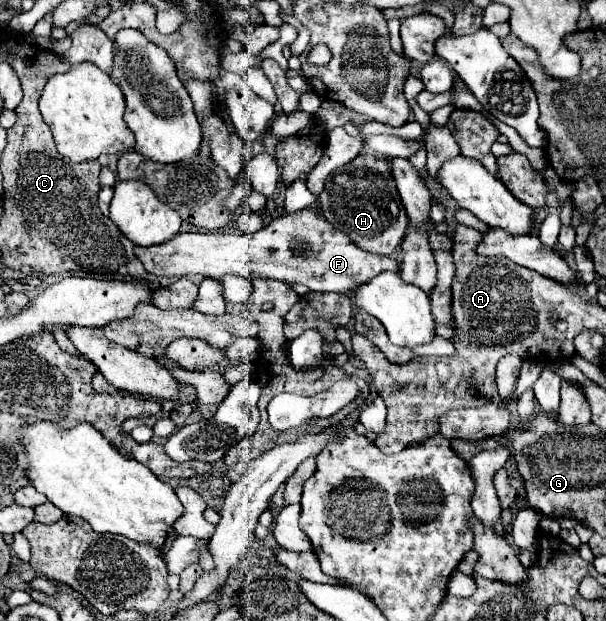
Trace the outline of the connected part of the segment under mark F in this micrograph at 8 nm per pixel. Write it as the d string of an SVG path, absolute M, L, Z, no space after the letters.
M309 205L297 213L285 213L283 206L278 206L276 214L269 225L253 235L179 233L177 237L161 245L137 247L135 255L149 273L159 277L185 277L193 273L217 281L221 281L225 275L239 275L245 279L271 277L285 283L303 283L311 291L321 293L351 293L353 287L369 281L373 275L389 269L399 269L397 261L393 261L391 257L369 257L369 253L361 253L361 249L355 249L345 233L333 229L323 215L317 215L315 205Z

